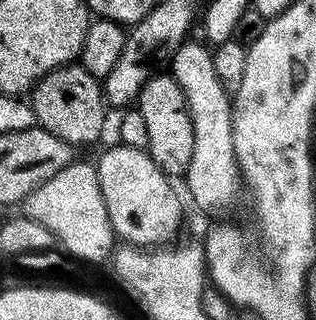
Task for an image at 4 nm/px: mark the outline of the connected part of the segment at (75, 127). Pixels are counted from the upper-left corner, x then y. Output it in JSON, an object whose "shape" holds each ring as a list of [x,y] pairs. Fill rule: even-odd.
{"shape":[[[71,63],[54,69],[48,75],[41,78],[30,93],[30,106],[34,112],[37,124],[49,131],[50,134],[64,139],[70,145],[81,147],[94,142],[102,133],[106,121],[105,92],[102,90],[99,78],[92,76],[80,63]]]}

